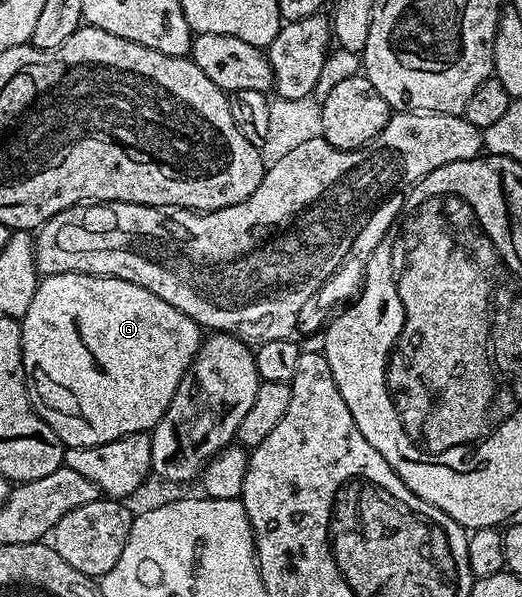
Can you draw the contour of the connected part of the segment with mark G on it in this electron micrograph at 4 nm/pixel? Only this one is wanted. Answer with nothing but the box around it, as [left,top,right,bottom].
[20,272,203,448]

